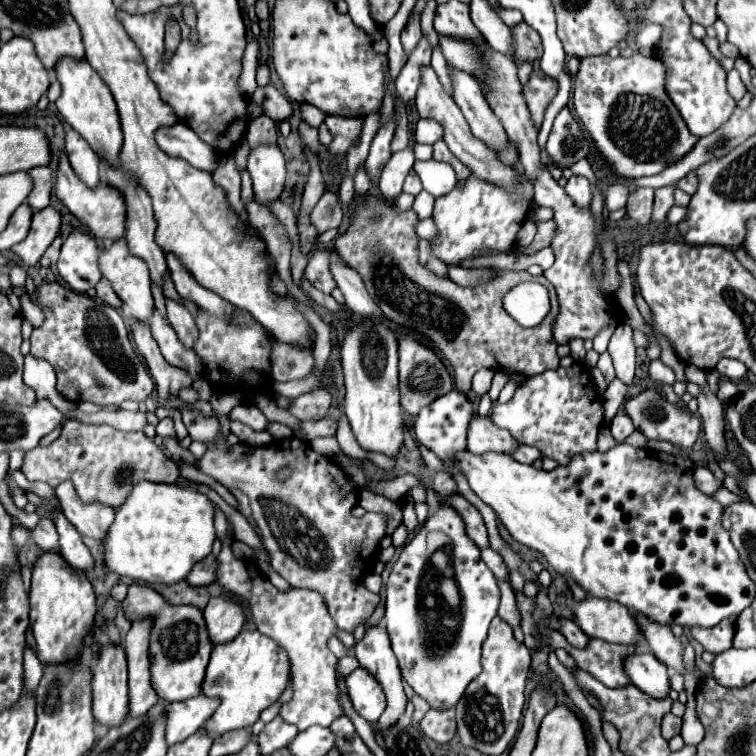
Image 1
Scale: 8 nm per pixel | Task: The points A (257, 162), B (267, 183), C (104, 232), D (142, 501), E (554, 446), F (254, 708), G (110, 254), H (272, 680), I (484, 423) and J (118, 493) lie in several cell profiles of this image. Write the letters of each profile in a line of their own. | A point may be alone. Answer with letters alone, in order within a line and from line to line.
A B
C
D
E
F H
G
I
J

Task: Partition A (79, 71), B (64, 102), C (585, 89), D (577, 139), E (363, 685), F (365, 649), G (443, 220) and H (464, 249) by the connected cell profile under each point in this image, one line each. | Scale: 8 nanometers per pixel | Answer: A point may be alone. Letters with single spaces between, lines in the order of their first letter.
A B
C
D
E
F
G H

